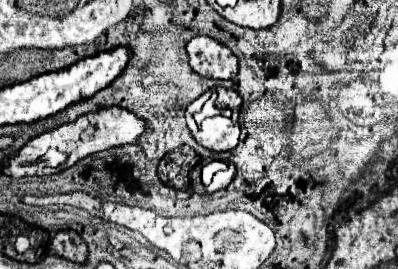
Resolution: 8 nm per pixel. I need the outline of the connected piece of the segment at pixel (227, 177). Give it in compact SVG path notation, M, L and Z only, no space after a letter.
M229 163L229 167L227 170L220 171L218 173L218 176L214 176L211 184L208 187L204 186L204 193L197 193L197 194L205 194L205 193L211 194L227 187L232 182L235 175L236 175L236 167L232 163Z

